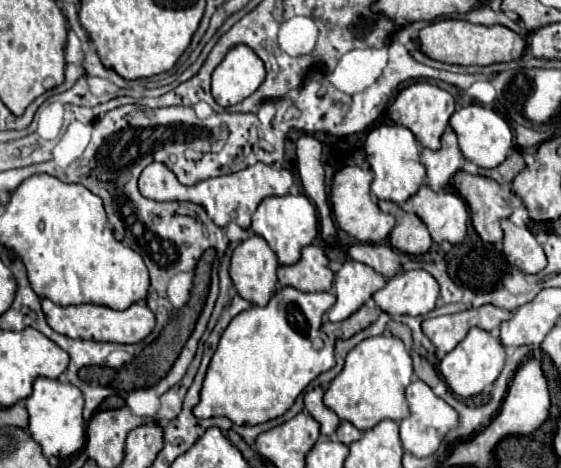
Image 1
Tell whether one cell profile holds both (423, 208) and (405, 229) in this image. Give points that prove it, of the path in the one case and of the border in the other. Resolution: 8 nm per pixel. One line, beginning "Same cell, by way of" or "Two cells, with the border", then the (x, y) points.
Two cells, with the border (401, 206), (404, 212), (414, 213), (423, 221), (434, 243)

